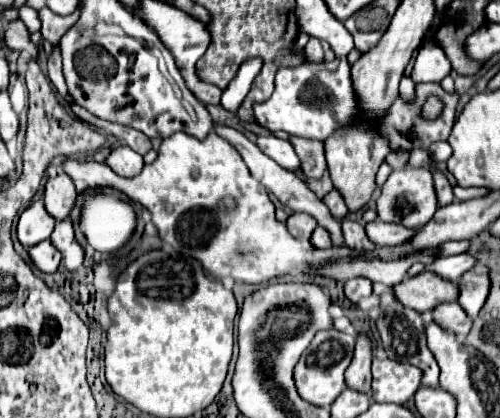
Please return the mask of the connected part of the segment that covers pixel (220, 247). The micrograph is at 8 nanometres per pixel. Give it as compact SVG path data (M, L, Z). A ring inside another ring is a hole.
M175 133L167 137L159 151L157 151L157 161L151 165L145 165L143 173L139 173L133 179L119 177L111 173L111 169L103 163L77 163L77 161L67 161L65 163L65 173L77 183L77 187L85 189L105 189L113 187L117 191L123 191L131 201L141 203L149 213L153 215L153 223L159 229L159 235L165 243L169 243L177 253L185 253L193 259L197 259L211 277L223 279L223 277L233 277L235 281L243 283L265 283L273 277L279 275L289 275L293 271L305 273L311 265L321 265L333 253L337 251L339 255L349 255L353 249L343 247L343 249L315 249L311 241L305 239L295 239L287 231L285 223L279 223L275 219L275 207L267 195L267 189L249 173L245 161L237 153L233 145L229 145L223 137L211 133L205 141L199 141L187 133Z

